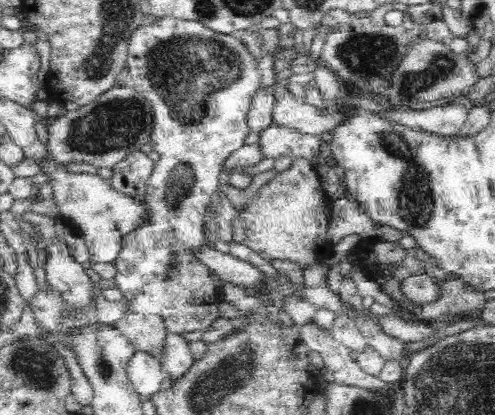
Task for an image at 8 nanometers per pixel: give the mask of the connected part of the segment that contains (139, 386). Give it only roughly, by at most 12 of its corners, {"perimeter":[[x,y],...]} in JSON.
{"perimeter":[[135,351],[127,375],[143,399],[157,394],[167,376],[158,358]]}

